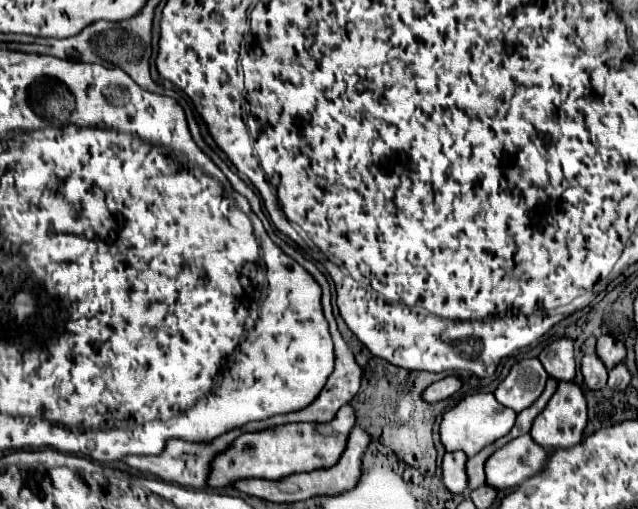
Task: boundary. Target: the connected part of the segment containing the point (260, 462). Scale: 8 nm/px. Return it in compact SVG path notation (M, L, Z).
M345 404L339 408L337 416L331 422L313 424L313 422L291 422L273 426L261 432L245 432L233 440L229 448L219 452L211 460L207 486L221 488L233 484L239 478L265 478L265 480L281 480L289 474L307 472L313 468L325 468L337 462L337 456L345 450L345 438L353 428L353 408Z

